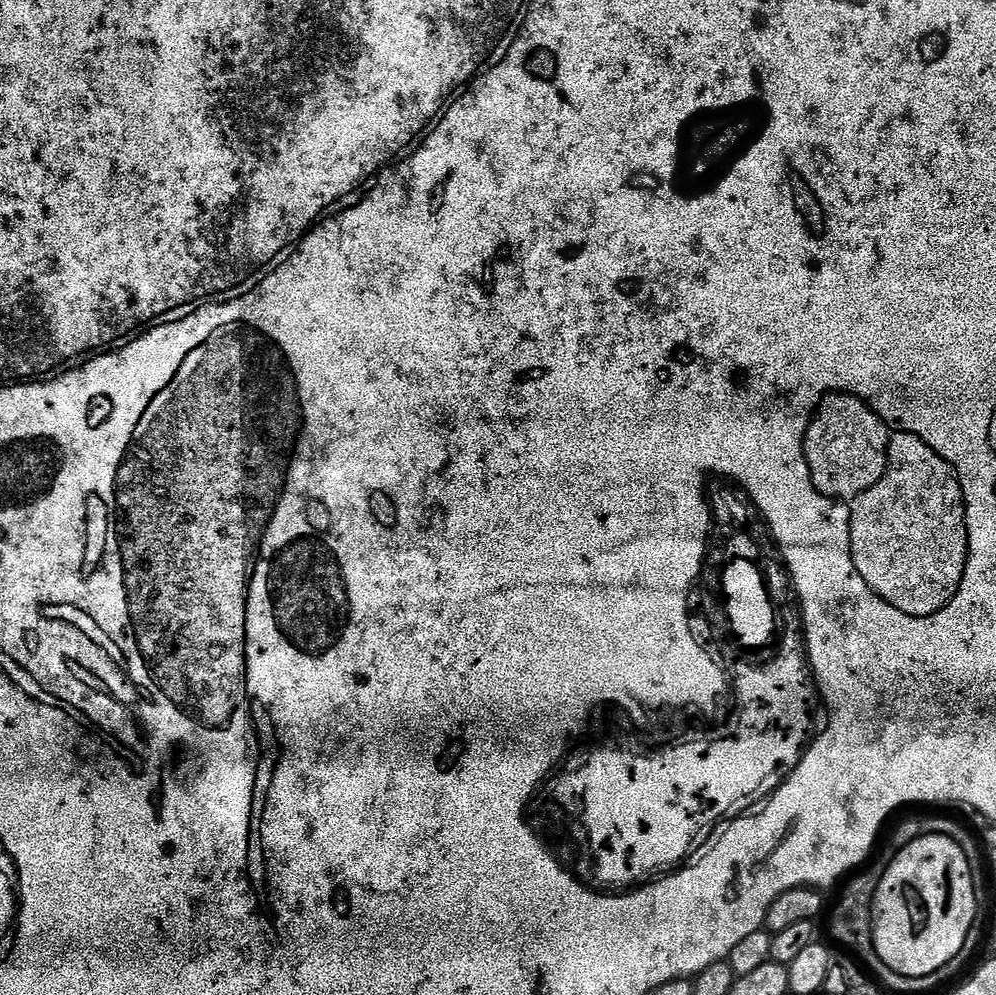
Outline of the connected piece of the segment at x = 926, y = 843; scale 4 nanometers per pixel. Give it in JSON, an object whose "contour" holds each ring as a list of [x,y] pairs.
{"contour":[[[923,836],[899,849],[889,859],[888,869],[872,899],[872,941],[879,963],[896,972],[892,974],[897,977],[943,973],[943,968],[963,950],[972,932],[976,895],[978,889],[972,881],[972,867],[958,841],[945,836]]]}

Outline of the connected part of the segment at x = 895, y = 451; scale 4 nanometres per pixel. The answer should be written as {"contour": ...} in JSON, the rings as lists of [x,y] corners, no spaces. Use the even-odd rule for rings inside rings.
{"contour":[[[893,431],[888,438],[888,465],[882,478],[874,486],[870,486],[870,490],[858,494],[855,500],[851,501],[850,546],[852,547],[854,566],[858,566],[858,574],[862,574],[862,578],[866,578],[866,586],[870,586],[870,590],[874,590],[874,594],[878,594],[883,600],[890,602],[890,606],[902,610],[902,614],[911,616],[932,616],[935,612],[941,612],[956,597],[956,592],[960,589],[960,583],[964,577],[964,567],[968,561],[968,531],[964,513],[964,495],[960,489],[956,471],[938,453],[930,450],[930,446],[926,446],[926,442],[922,442],[922,438],[909,432]]]}

